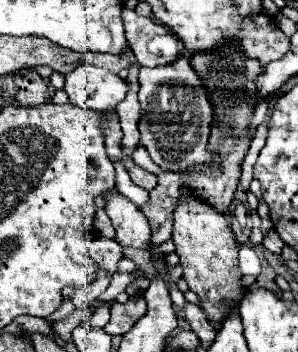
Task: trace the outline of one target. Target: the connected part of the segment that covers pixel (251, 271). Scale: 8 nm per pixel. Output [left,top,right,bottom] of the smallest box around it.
[238,246,261,276]

